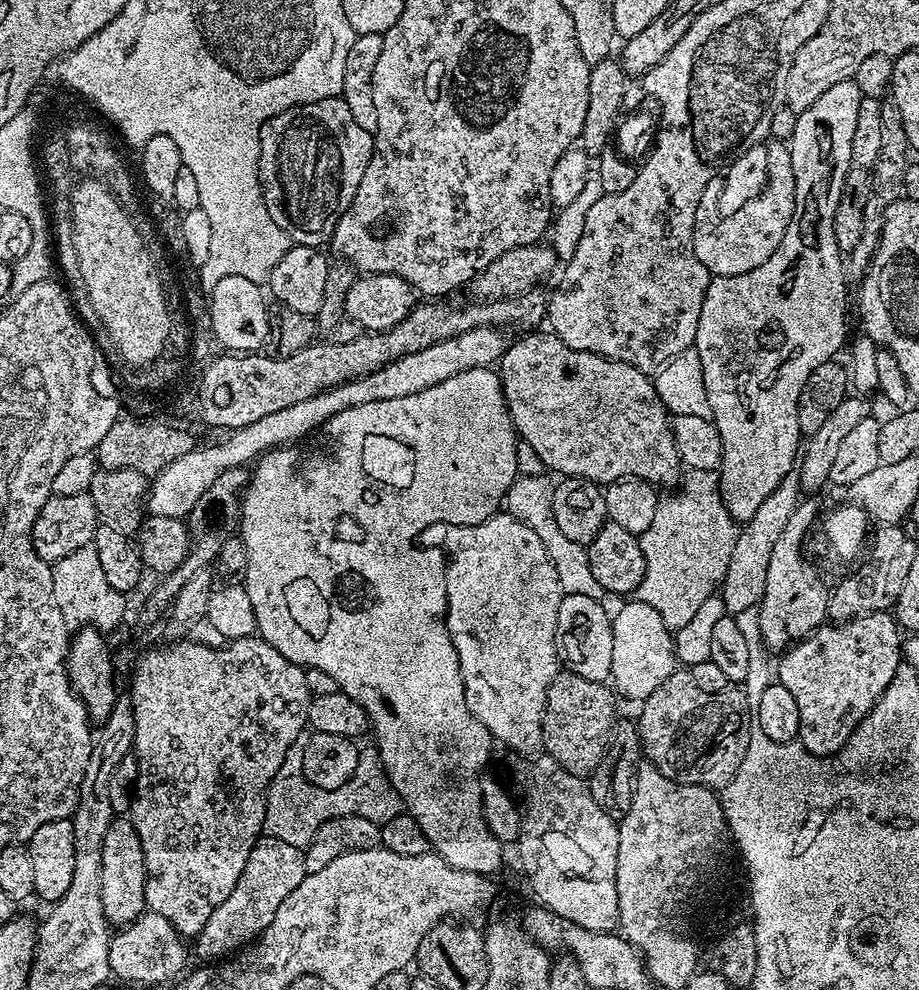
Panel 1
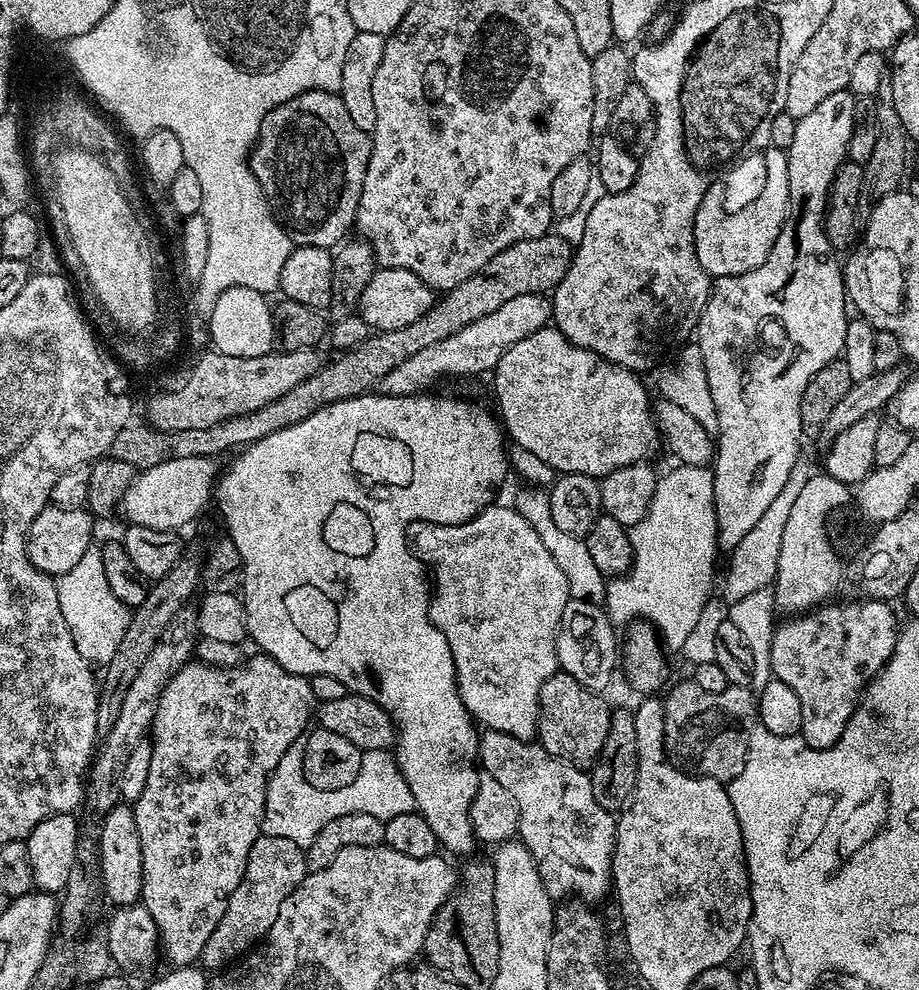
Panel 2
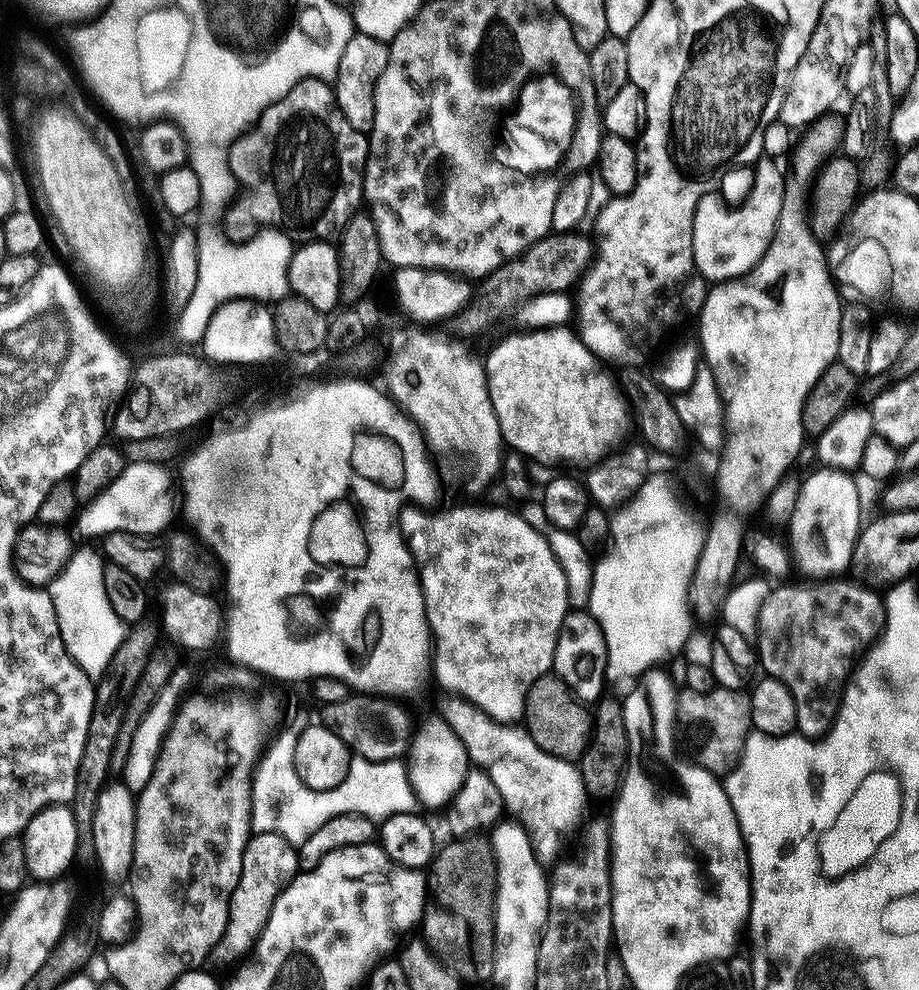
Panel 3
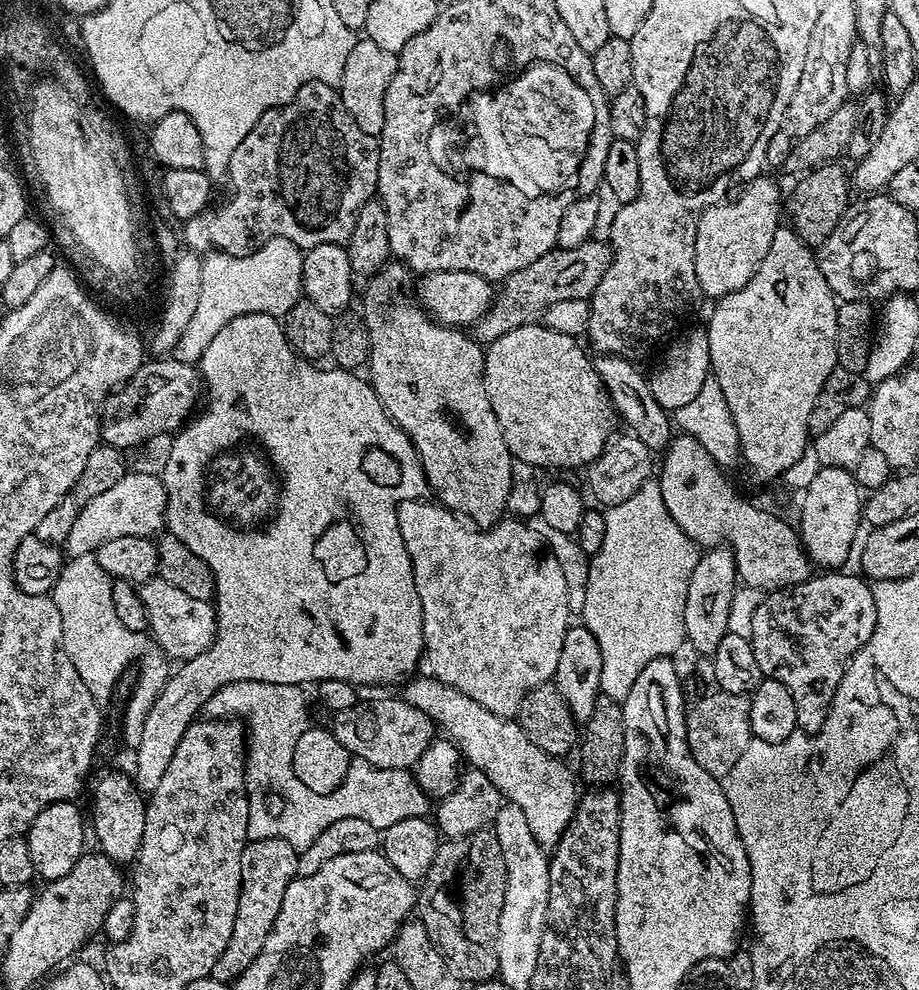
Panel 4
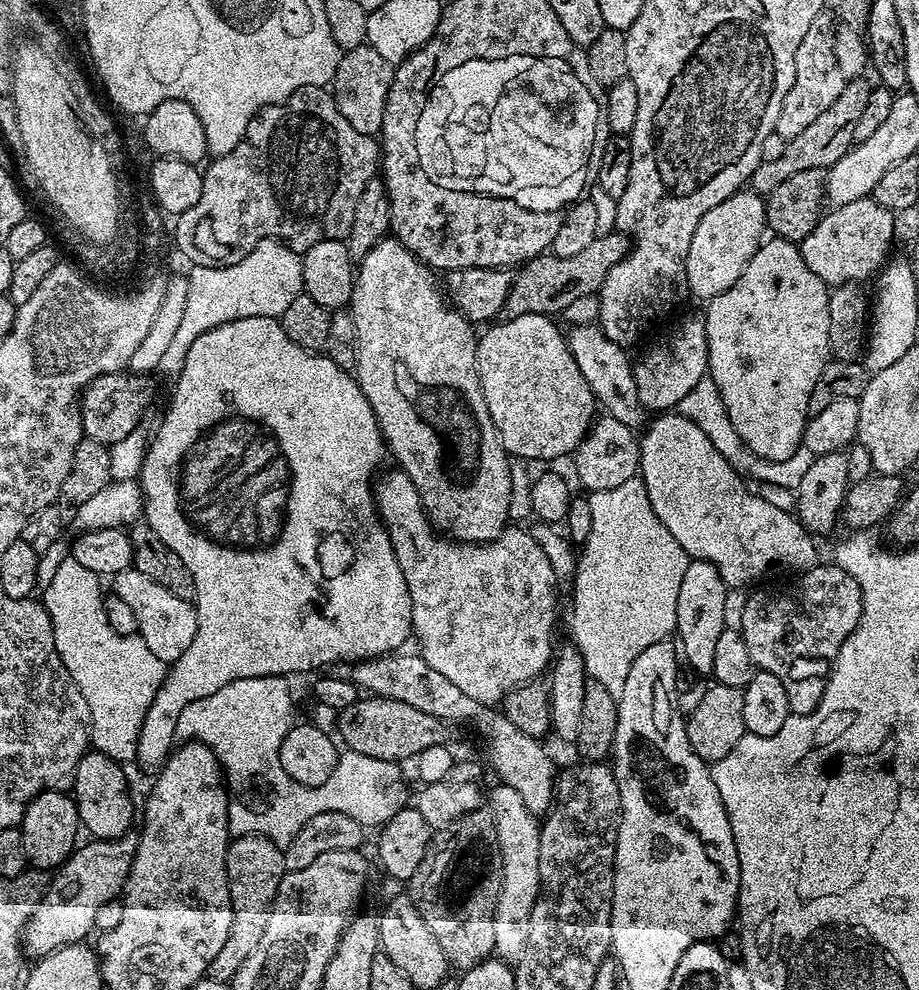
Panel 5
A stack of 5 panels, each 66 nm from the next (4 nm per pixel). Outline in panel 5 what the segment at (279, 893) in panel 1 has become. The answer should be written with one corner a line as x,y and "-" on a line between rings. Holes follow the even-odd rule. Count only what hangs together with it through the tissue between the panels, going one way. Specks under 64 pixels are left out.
238,836
229,843
226,866
228,867
228,889
232,899
232,929
228,935
226,946
218,954
214,965
215,971
235,973
236,969
240,967
240,963
256,949
258,942
262,942
262,934
266,934
268,913
273,900
276,899
276,891
286,871
284,856
280,852
283,852
281,845
267,840
265,836

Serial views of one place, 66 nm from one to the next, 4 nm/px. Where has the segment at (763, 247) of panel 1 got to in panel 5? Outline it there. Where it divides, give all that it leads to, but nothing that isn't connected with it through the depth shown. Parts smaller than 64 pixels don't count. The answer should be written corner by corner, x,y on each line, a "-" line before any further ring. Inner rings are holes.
737,190
733,196
728,196
718,206
706,210
698,222
698,230
694,230
694,239
690,241
690,254
686,254
686,278
688,279
688,291
693,297
701,296
704,302
713,296
722,294
742,274
742,270
750,262
750,258
756,253
766,236
764,222
765,197
759,192
751,190

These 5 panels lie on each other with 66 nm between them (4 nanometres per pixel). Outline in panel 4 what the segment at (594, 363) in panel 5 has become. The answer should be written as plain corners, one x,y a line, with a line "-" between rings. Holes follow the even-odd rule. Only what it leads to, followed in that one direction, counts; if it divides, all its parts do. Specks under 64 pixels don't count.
600,354
595,357
594,363
598,378
604,383
604,389
612,400
612,407
616,409
617,417
628,427
625,429
638,437
649,450
667,448
674,435
674,424
670,419
669,409
660,405
658,398
654,398
647,375
643,371
640,373
633,361
624,360
621,356

